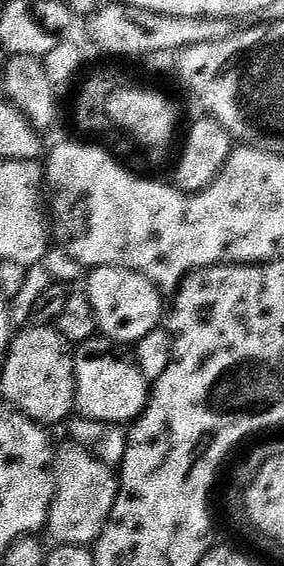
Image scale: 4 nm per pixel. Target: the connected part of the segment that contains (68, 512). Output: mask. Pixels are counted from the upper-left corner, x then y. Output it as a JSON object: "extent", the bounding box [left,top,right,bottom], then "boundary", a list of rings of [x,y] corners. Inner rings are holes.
{"extent":[46,440,119,547],"boundary":[[[70,440],[53,450],[53,481],[55,491],[47,513],[46,533],[51,533],[51,542],[60,546],[90,547],[101,536],[105,524],[111,519],[113,504],[117,500],[119,480],[116,471],[101,464],[85,448]]]}

